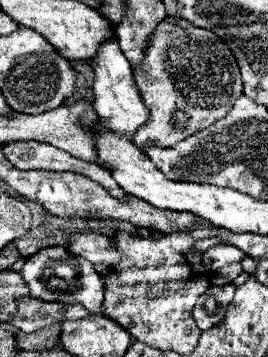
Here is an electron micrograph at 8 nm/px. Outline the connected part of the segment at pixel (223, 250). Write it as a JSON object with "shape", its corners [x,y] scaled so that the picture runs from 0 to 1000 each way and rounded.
{"shape":[[[821,683],[821,689],[799,689],[799,695],[776,695],[761,706],[761,734],[791,751],[791,756],[813,756],[843,739],[866,739],[866,734],[903,734],[918,723],[918,711],[881,695],[881,689],[858,689],[858,683]]]}

